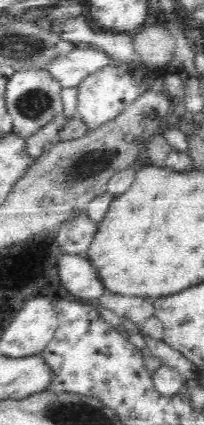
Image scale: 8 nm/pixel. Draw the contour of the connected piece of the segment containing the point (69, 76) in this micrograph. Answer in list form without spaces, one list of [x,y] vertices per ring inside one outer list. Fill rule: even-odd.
[[[76,46],[73,52],[61,53],[49,61],[48,72],[62,88],[77,88],[89,75],[112,65],[113,60],[96,48]]]

